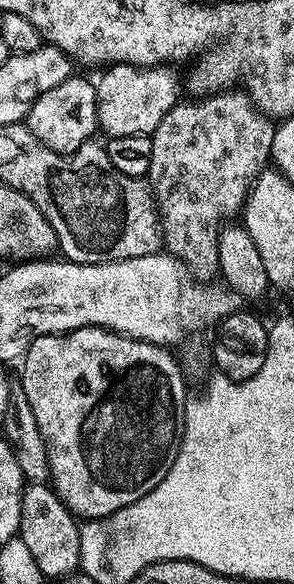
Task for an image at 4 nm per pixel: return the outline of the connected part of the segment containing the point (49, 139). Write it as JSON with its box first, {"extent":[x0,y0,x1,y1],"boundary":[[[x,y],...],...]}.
{"extent":[26,74,97,156],"boundary":[[[73,74],[67,80],[58,82],[52,90],[46,90],[34,102],[26,117],[26,127],[50,150],[61,152],[64,156],[78,150],[83,144],[97,135],[96,123],[96,85],[90,79],[83,80]]]}

